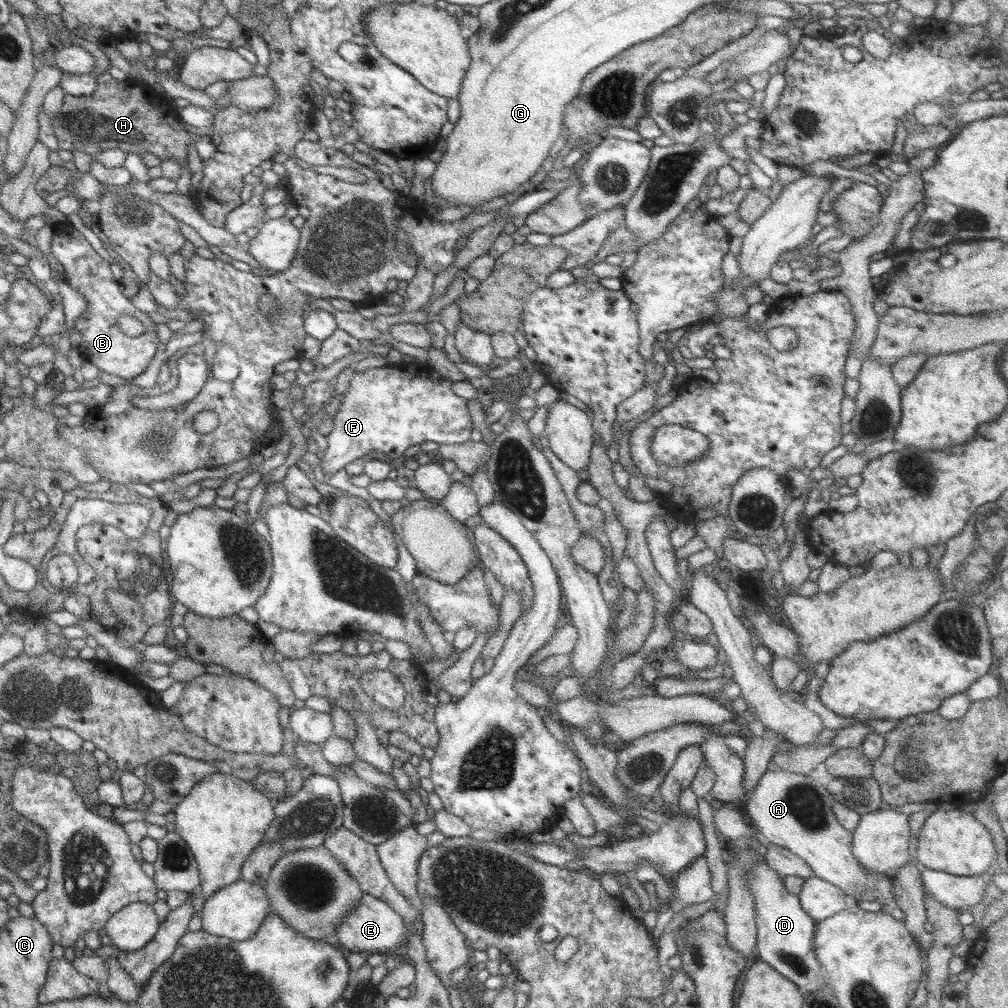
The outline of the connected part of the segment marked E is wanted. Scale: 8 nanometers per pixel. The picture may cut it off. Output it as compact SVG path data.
M362 893L357 905L344 916L340 925L336 928L335 935L338 938L340 948L348 952L365 952L375 954L393 953L401 951L406 942L406 924L404 920L387 904L381 900L373 899L373 896Z

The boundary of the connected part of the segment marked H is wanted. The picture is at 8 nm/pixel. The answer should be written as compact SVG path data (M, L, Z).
M107 71L100 75L93 76L96 80L96 87L93 92L87 96L64 95L60 113L53 119L49 120L52 129L57 131L56 140L60 150L84 152L86 155L95 159L99 152L107 148L119 148L125 154L143 154L149 152L159 160L172 160L183 168L187 162L187 145L195 143L200 136L190 134L181 125L177 115L177 108L171 100L159 94L152 86L141 83L131 78L119 82L109 76Z

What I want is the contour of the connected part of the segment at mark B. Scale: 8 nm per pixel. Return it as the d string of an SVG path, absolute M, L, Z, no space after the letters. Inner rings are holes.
M67 226L65 232L59 230L57 234L51 235L49 252L63 267L65 284L85 298L84 311L89 310L87 319L82 318L80 314L73 325L73 330L78 332L80 338L78 352L96 366L99 372L113 374L129 381L142 380L142 373L159 342L155 332L156 323L151 321L146 313L133 307L130 298L123 296L118 280L115 280L110 272L110 264L91 249L81 234ZM123 315L140 320L146 325L146 331L141 336L125 336L117 326L117 319Z

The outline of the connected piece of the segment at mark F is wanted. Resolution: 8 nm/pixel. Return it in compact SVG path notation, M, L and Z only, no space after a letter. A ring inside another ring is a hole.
M395 361L383 367L369 367L359 375L354 373L348 384L348 389L343 392L343 399L339 410L333 418L331 431L325 437L327 449L323 452L318 465L318 477L322 480L333 476L345 464L355 458L367 458L367 453L375 450L382 452L389 458L403 455L409 446L421 442L435 442L438 445L461 444L469 439L472 430L469 411L465 406L466 400L458 397L451 391L449 379L439 379L438 374L428 364L418 364L410 361L403 363Z

